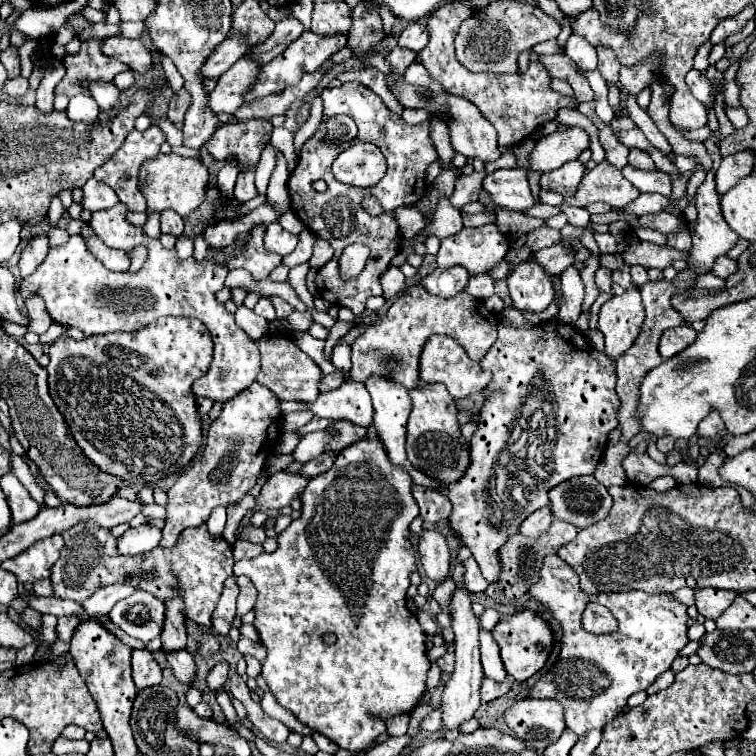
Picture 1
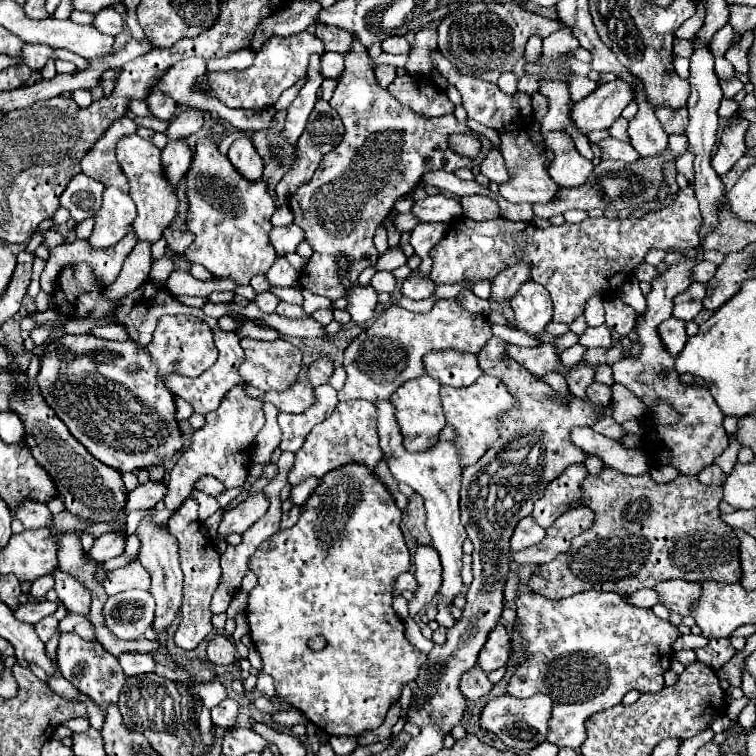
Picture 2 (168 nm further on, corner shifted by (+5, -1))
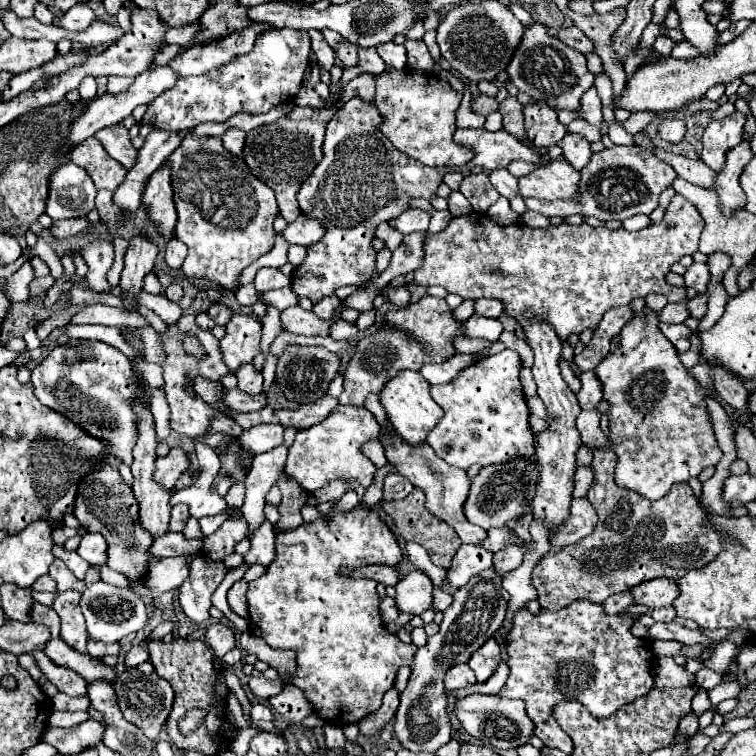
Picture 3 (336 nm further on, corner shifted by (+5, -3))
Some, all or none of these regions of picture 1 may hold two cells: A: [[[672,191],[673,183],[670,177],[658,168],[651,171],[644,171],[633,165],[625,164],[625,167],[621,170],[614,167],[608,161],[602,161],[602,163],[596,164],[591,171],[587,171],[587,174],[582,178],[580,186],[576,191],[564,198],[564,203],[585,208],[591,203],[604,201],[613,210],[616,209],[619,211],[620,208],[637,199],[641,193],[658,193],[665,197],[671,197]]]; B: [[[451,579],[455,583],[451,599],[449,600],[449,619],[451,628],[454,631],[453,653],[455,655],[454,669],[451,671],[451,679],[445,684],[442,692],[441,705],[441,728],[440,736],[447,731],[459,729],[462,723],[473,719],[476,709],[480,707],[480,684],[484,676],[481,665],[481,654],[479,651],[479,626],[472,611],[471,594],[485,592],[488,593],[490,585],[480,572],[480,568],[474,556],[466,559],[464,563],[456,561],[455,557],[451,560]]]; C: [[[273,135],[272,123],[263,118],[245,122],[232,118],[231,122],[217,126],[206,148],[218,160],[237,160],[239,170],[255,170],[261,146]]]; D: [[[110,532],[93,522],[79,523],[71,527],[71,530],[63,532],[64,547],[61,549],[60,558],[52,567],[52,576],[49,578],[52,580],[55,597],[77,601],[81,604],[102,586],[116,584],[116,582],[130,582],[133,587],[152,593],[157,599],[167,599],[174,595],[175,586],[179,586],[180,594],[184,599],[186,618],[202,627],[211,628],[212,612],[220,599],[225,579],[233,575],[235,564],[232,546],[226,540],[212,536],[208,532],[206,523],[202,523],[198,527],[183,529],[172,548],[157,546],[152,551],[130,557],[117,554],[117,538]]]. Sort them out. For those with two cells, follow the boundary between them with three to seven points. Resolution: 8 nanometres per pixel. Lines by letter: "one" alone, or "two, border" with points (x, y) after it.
A: two, border (621, 170), (630, 181), (641, 192)
B: two, border (464, 563), (463, 579), (470, 594)
C: one
D: one

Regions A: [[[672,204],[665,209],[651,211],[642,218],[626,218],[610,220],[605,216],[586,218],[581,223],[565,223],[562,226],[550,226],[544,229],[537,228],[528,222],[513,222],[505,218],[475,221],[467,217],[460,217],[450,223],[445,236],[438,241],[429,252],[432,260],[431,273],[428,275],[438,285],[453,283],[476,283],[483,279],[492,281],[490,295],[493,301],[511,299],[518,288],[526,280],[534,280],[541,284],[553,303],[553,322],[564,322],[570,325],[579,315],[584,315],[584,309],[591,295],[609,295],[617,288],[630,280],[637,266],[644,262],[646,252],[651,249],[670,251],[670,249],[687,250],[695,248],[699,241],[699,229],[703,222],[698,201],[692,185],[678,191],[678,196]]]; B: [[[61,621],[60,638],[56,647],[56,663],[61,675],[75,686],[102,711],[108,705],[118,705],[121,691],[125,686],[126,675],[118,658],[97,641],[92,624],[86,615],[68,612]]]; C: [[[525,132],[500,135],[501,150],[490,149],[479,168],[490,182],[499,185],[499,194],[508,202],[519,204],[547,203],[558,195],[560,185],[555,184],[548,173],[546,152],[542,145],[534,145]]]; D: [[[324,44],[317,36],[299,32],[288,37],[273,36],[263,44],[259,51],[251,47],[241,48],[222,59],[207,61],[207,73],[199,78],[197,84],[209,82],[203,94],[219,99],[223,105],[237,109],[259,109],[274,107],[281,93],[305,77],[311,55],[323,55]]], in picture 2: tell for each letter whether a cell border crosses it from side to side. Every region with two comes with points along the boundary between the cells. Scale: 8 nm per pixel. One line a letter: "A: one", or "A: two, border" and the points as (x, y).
A: two, border (531, 278), (531, 266), (527, 262), (520, 260), (505, 267), (491, 280)
B: two, border (61, 630), (77, 633), (83, 638), (95, 639)
C: two, border (500, 150), (509, 178), (499, 185)
D: two, border (256, 51), (254, 60), (248, 67), (240, 71), (214, 71), (207, 73)

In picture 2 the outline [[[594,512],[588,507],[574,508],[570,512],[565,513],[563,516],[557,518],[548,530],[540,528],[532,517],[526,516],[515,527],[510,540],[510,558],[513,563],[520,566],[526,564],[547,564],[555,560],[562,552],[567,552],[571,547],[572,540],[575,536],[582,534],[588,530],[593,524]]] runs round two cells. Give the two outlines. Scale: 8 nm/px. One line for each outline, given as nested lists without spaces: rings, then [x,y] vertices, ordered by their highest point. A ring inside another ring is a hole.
[[[574,508],[555,520],[546,530],[546,535],[539,544],[510,552],[511,561],[520,566],[549,563],[562,552],[567,552],[575,536],[587,531],[593,524],[593,520],[594,512],[590,508]]]
[[[526,516],[515,527],[510,540],[510,552],[523,550],[539,544],[546,535],[544,528],[540,528],[532,517]]]

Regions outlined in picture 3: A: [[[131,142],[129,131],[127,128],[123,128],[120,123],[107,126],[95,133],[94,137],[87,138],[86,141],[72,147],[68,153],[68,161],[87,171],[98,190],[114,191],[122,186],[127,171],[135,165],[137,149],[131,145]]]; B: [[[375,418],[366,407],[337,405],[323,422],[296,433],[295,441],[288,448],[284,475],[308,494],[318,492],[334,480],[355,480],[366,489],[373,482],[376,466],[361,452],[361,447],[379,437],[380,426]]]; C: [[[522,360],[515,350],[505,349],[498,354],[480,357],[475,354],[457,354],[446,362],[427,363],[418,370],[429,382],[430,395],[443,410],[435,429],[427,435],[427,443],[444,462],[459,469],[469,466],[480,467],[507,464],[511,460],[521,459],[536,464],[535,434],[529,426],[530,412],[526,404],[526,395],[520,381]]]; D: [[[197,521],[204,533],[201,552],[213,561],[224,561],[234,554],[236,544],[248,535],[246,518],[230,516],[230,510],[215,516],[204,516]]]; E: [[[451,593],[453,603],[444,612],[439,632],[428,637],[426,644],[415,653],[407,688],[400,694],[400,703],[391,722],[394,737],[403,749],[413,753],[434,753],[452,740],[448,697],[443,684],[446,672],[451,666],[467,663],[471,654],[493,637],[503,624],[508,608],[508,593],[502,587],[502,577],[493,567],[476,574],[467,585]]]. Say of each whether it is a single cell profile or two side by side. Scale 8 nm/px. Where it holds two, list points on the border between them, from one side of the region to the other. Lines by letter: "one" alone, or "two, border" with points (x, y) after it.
A: two, border (94, 136), (106, 153), (127, 170)
B: one
C: two, border (480, 358), (467, 365), (452, 380), (430, 385)
D: two, border (230, 517), (209, 535), (204, 536)
E: one

